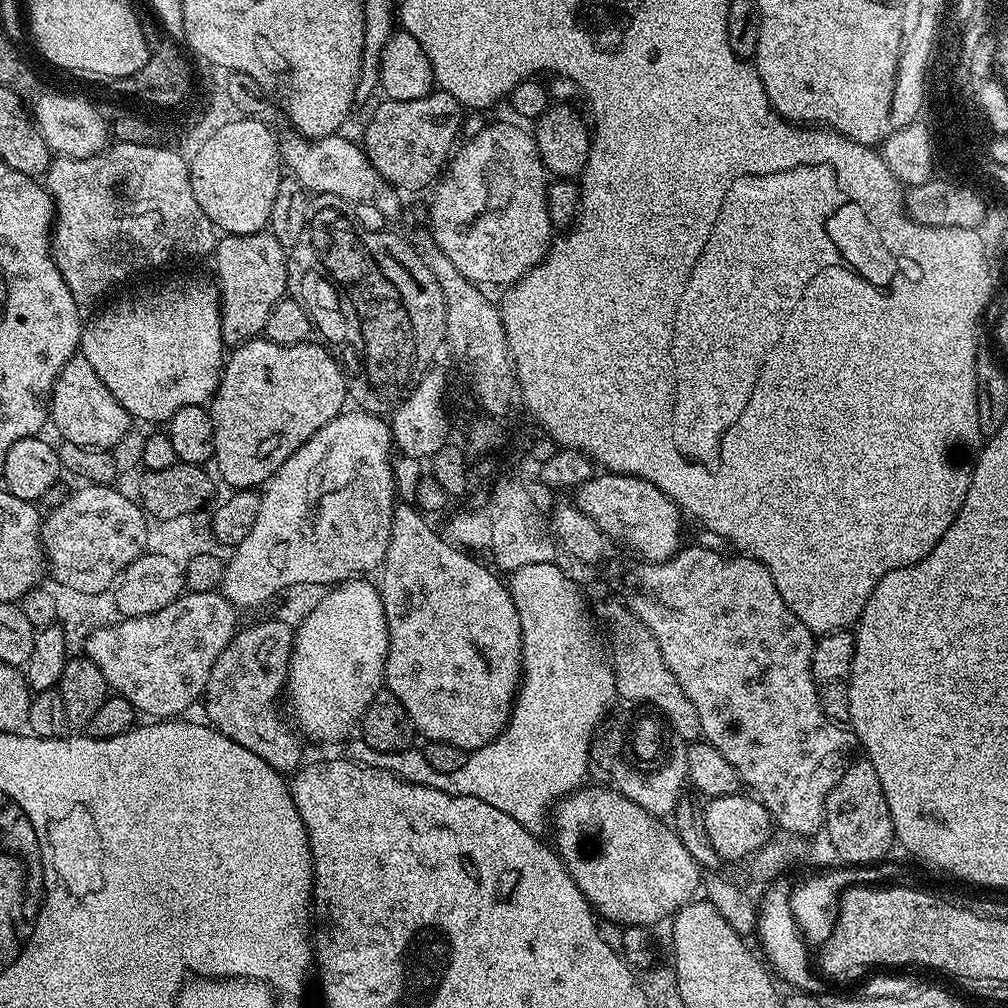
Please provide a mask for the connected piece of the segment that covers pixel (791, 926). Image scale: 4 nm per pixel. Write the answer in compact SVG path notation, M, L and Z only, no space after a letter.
M783 874L771 879L767 883L768 888L765 890L762 898L759 897L756 938L760 940L767 963L782 982L784 980L790 984L788 985L789 987L797 991L819 993L822 986L818 980L819 975L814 970L814 973L810 970L810 960L808 958L810 950L793 916L791 896L794 880L791 880L789 876L788 874Z

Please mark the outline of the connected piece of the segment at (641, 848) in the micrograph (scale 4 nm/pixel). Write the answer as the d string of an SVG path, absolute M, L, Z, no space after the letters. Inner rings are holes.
M581 786L575 792L569 792L563 800L559 801L554 808L554 820L556 816L556 844L555 851L558 853L560 860L564 863L568 873L574 878L574 882L578 886L578 890L582 890L582 894L588 899L588 903L605 921L611 922L617 926L641 925L651 926L659 920L667 921L675 916L679 908L684 907L701 891L702 888L702 869L696 864L694 858L690 856L686 846L679 840L679 834L675 827L669 826L667 823L661 822L659 819L649 816L646 810L642 810L642 806L638 806L630 798L626 798L622 793L613 790L608 786Z

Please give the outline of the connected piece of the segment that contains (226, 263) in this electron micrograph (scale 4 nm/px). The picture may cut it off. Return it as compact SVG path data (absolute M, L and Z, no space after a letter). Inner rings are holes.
M268 230L237 236L221 235L216 242L215 283L220 290L220 321L225 345L257 339L270 318L270 310L285 299L288 290L288 252Z

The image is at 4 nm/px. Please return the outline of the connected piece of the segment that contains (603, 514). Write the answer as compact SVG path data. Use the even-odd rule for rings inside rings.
M604 472L593 475L581 484L575 494L575 507L582 509L600 527L605 537L621 545L628 540L628 548L635 545L636 549L644 550L645 561L668 560L675 552L680 551L681 510L670 497L662 494L662 490L658 490L658 486L654 486L651 480L643 480L635 474L619 476L617 472Z

